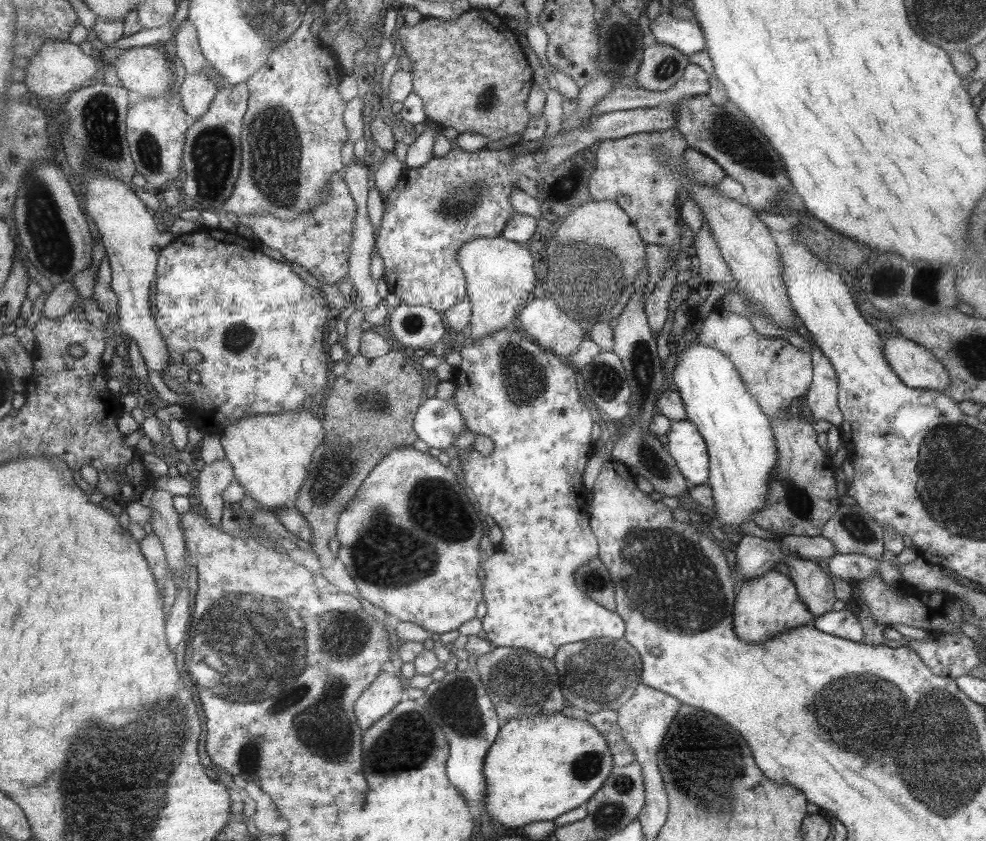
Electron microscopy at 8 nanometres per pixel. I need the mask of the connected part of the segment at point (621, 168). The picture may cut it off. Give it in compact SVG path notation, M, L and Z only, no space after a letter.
M677 128L666 129L661 132L639 133L609 140L599 140L595 150L595 172L591 174L587 184L590 200L613 201L619 208L626 212L626 215L633 221L635 228L638 228L639 236L647 244L667 246L669 255L665 260L665 270L661 272L661 279L667 272L667 266L674 264L674 259L679 254L680 229L677 227L678 208L675 204L677 192L681 190L684 182L681 179L682 154L688 148L683 134Z

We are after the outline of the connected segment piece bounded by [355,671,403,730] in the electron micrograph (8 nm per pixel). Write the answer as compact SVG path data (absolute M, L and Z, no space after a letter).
M384 671L379 674L355 703L355 716L358 718L359 728L365 730L374 726L382 716L393 710L401 700L401 692L403 688L399 678Z

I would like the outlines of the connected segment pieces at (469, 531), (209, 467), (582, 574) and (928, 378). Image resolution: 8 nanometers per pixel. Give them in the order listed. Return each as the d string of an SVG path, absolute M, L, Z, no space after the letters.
M401 446L387 452L387 455L375 464L370 474L371 476L368 475L363 480L361 486L355 491L353 498L346 504L345 510L339 515L337 535L335 536L335 539L339 542L339 548L335 558L342 562L348 575L353 579L361 598L364 598L373 606L381 608L383 612L391 614L401 622L413 622L413 624L421 626L423 630L434 637L447 638L453 636L463 622L467 622L475 616L475 606L481 602L481 584L479 584L479 578L477 578L475 570L479 568L477 544L479 544L479 538L481 538L483 530L481 530L481 522L479 522L475 510L471 508L471 504L469 504L465 492L461 490L461 486L457 486L455 476L445 466L441 466L428 452L417 451L412 446Z
M225 458L204 464L196 477L196 495L199 496L202 514L211 525L219 529L222 516L223 489L232 481Z
M595 556L587 564L574 570L575 584L579 591L586 594L592 601L598 602L603 608L615 610L615 592L608 568Z
M902 337L883 340L883 353L899 380L910 389L943 392L951 386L950 374L930 350Z

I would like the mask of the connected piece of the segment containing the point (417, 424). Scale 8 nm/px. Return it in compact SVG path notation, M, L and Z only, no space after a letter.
M454 396L449 401L429 398L414 415L414 432L429 448L450 448L455 436L465 430L465 422L455 407Z

